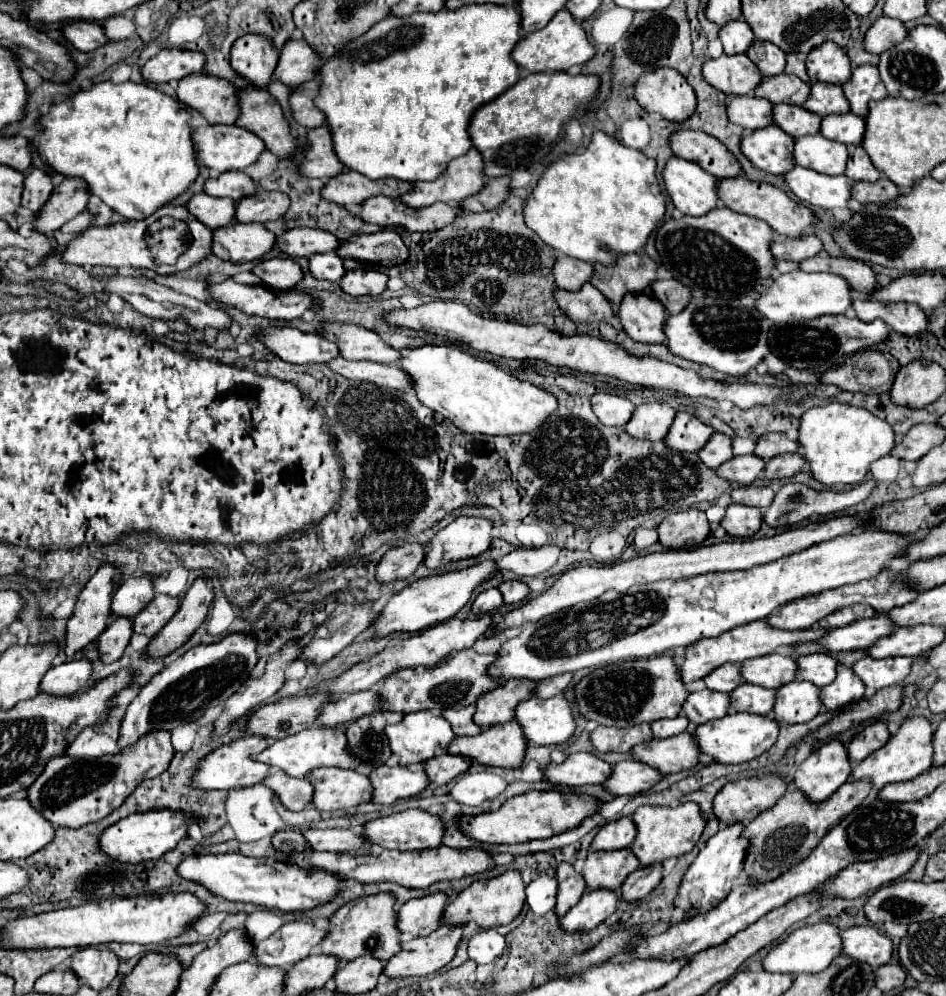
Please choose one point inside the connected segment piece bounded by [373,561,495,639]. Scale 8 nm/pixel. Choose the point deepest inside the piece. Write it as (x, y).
(426, 602)

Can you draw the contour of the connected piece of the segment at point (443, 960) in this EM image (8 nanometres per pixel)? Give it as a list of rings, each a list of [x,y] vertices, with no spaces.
[[[443,925],[427,937],[401,941],[401,951],[385,963],[383,975],[389,979],[423,977],[443,969],[453,959],[461,933],[463,927]]]

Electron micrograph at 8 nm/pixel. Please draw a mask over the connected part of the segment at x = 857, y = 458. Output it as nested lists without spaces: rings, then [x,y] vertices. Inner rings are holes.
[[[829,403],[823,407],[811,407],[801,415],[799,425],[799,453],[809,463],[813,479],[821,485],[857,485],[865,479],[867,467],[889,455],[895,447],[895,435],[887,421],[871,415],[863,407],[853,407],[847,403]]]

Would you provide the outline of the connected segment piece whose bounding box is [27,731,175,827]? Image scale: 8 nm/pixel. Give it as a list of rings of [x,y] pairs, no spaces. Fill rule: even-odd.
[[[151,731],[147,735],[143,735],[133,747],[127,747],[123,753],[119,755],[105,755],[99,759],[71,759],[67,755],[63,757],[55,757],[45,765],[45,771],[37,777],[37,781],[29,787],[29,801],[31,805],[35,805],[37,809],[43,811],[43,815],[55,825],[55,827],[81,827],[87,823],[95,823],[99,819],[105,819],[113,809],[117,809],[125,797],[143,781],[143,779],[153,779],[157,775],[161,775],[171,759],[173,759],[175,751],[171,745],[171,733],[167,731]]]

